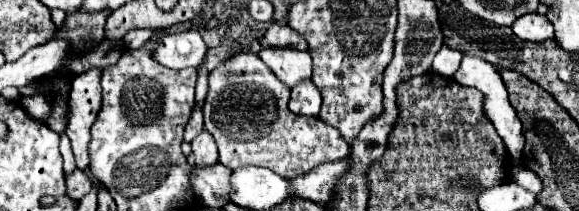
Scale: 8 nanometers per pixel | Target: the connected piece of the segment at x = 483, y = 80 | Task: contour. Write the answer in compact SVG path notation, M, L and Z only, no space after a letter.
M463 56L461 60L461 66L459 70L455 72L455 82L459 82L461 86L471 86L471 88L477 88L481 94L483 94L483 114L487 114L487 118L491 120L491 124L495 126L497 134L503 138L505 146L507 146L507 152L511 154L513 160L519 160L521 158L521 150L523 150L523 128L521 128L521 122L515 114L515 110L511 108L509 100L507 100L507 90L503 88L503 82L497 74L497 70L485 62L483 58L475 58L475 56Z

